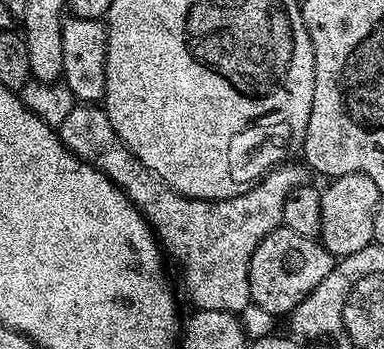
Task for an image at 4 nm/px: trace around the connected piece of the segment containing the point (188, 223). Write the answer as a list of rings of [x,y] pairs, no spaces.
[[[75,104],[72,112],[68,112],[67,118],[56,129],[58,139],[76,157],[92,164],[97,170],[104,171],[130,197],[134,207],[146,217],[159,243],[164,247],[165,253],[169,257],[171,254],[182,265],[182,282],[186,285],[186,294],[195,302],[193,305],[197,309],[238,314],[245,306],[251,305],[248,268],[252,260],[252,252],[256,252],[260,240],[264,240],[268,232],[282,225],[284,200],[288,200],[288,192],[292,192],[304,182],[301,165],[300,167],[290,166],[291,164],[275,166],[270,173],[265,174],[240,196],[209,202],[199,198],[189,198],[176,192],[168,184],[161,182],[148,168],[144,168],[144,164],[140,164],[140,160],[126,147],[124,140],[116,136],[116,128],[112,128],[112,120],[108,120],[105,109],[101,105]]]

